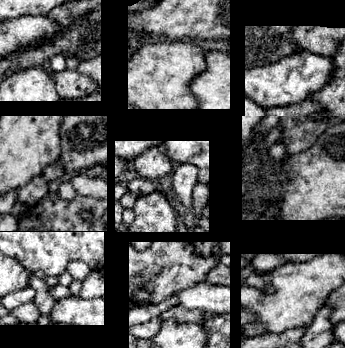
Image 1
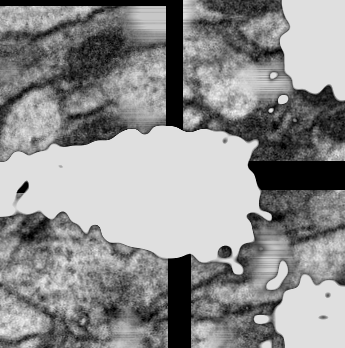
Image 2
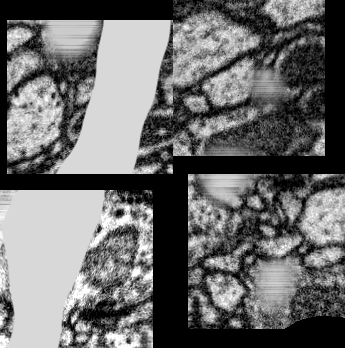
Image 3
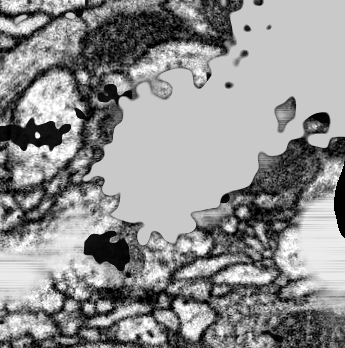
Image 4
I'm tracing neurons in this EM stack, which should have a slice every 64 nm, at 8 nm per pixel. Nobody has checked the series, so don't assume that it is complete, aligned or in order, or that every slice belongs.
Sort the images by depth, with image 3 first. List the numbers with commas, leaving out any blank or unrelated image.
3, 4, 2, 1

